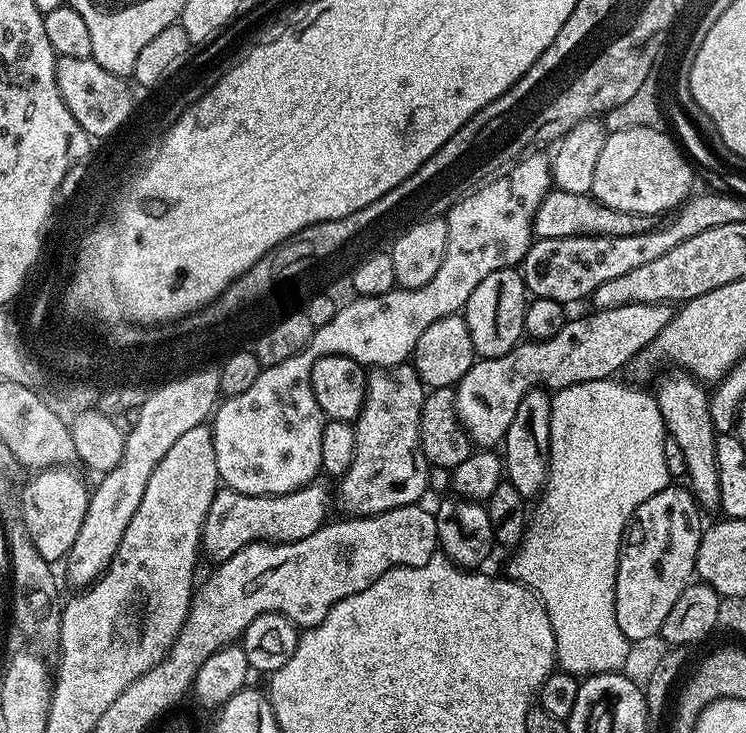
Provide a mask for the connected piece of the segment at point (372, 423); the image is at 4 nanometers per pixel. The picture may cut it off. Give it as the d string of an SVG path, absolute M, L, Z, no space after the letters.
M405 362L395 368L367 373L364 405L354 424L354 462L348 473L339 481L340 500L348 511L345 513L356 518L376 516L379 512L405 508L423 501L424 491L428 488L429 469L420 468L418 449L420 411L425 395L426 387L421 383L411 363Z

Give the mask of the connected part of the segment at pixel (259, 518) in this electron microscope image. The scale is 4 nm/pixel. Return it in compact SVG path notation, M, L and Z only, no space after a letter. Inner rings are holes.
M313 482L298 492L288 492L285 496L251 496L224 486L210 502L210 510L204 519L204 531L200 534L202 552L205 557L208 555L210 559L216 560L215 562L223 562L238 554L238 550L257 542L292 544L295 540L314 534L329 519L327 516L328 492L320 482Z

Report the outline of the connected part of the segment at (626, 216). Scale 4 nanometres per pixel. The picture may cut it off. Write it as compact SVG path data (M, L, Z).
M549 190L542 198L532 219L532 231L539 239L570 238L571 236L629 236L649 232L654 226L651 216L614 210L600 204L588 194L570 194L559 190Z

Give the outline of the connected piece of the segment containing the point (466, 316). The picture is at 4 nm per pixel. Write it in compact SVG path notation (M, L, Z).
M515 267L500 268L490 274L490 278L482 278L482 282L474 286L474 294L470 294L462 309L462 317L468 328L475 355L486 360L498 358L505 356L521 343L525 335L525 307L524 277Z

